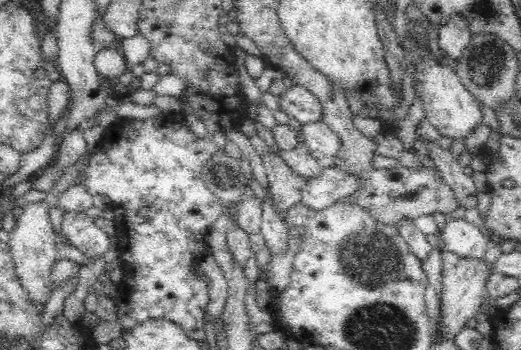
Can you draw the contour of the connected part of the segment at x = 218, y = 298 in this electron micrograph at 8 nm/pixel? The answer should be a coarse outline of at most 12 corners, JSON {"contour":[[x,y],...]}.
{"contour":[[211,255],[199,265],[206,273],[208,318],[222,322],[228,296],[228,281]]}

